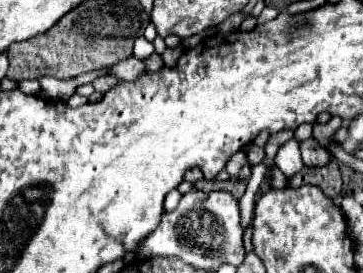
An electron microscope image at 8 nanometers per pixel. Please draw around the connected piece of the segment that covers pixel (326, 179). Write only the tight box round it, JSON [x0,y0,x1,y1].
[287,158,341,200]

